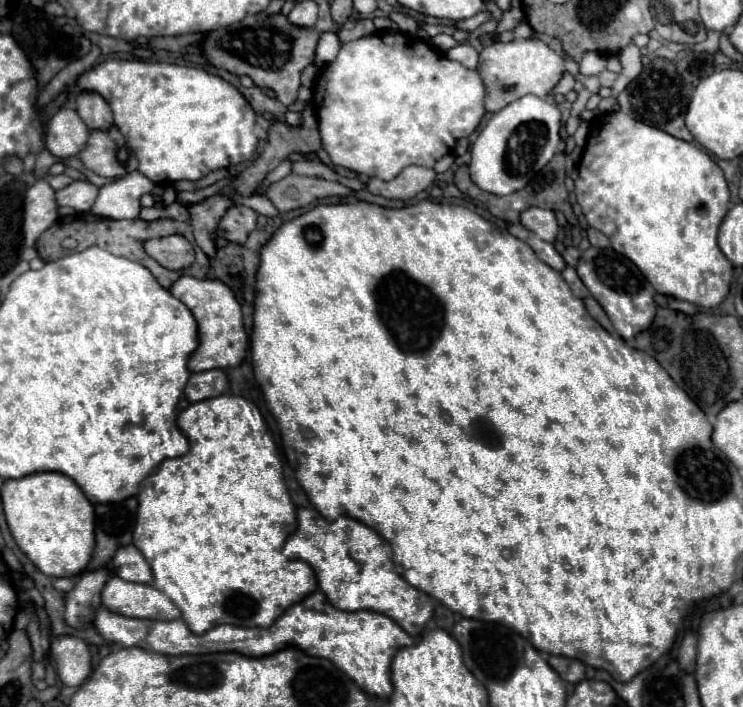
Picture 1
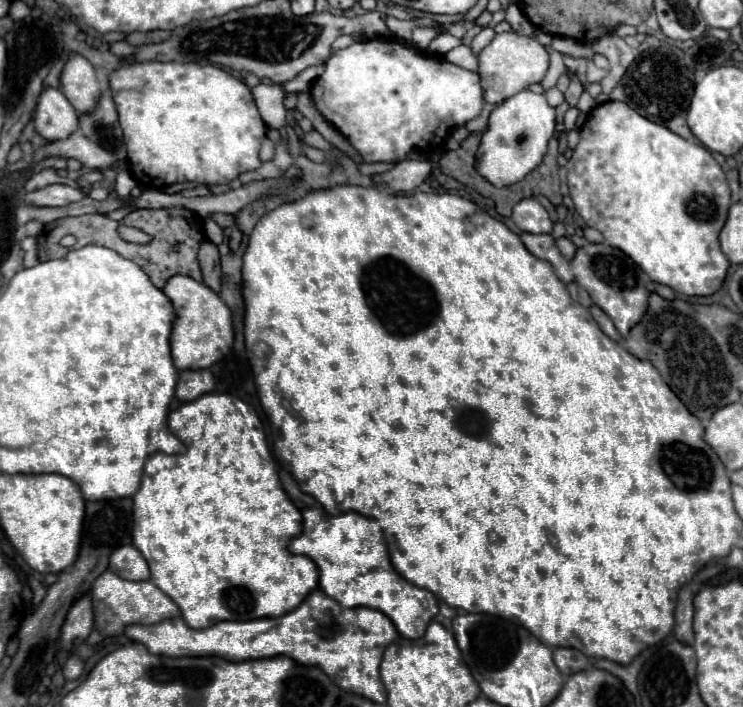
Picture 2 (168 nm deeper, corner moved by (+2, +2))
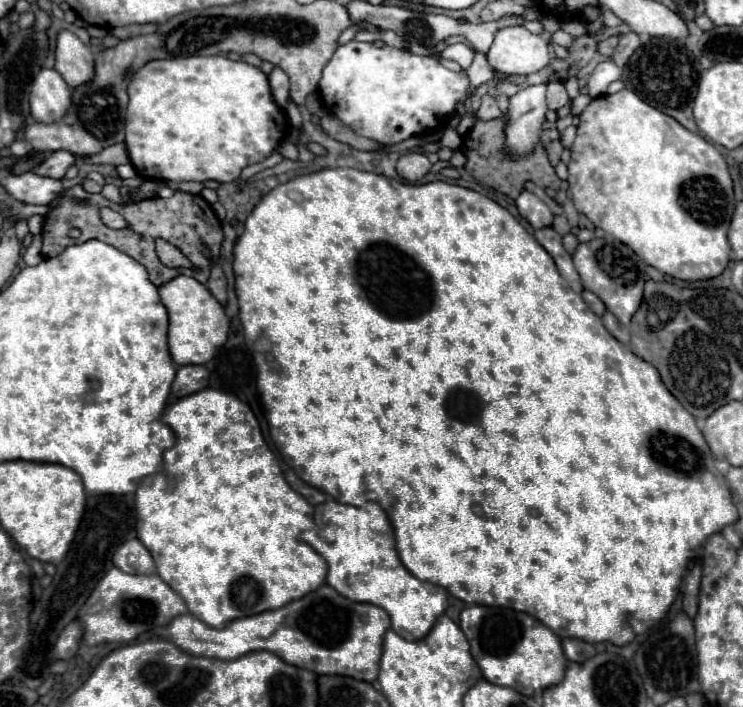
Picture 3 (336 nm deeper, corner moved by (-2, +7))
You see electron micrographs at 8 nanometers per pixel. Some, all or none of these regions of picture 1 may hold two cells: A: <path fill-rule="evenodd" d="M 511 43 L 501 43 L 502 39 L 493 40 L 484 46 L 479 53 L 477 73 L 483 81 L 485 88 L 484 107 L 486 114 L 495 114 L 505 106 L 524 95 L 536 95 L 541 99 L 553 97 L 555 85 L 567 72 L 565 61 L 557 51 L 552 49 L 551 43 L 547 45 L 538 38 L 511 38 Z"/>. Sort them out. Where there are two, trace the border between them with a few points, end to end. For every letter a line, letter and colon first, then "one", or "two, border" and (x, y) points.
A: one

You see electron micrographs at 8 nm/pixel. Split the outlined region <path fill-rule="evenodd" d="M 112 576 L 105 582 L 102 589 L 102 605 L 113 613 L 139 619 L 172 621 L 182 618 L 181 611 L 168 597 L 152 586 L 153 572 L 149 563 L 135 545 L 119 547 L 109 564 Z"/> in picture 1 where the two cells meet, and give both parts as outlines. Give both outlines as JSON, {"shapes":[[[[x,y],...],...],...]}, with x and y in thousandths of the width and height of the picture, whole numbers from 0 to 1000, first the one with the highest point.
{"shapes":[[[[182,771],[160,774],[147,798],[151,812],[179,825],[205,826],[206,809]]],[[[155,812],[141,823],[136,846],[147,864],[168,873],[213,878],[245,874],[242,861],[205,826],[167,822]]]]}

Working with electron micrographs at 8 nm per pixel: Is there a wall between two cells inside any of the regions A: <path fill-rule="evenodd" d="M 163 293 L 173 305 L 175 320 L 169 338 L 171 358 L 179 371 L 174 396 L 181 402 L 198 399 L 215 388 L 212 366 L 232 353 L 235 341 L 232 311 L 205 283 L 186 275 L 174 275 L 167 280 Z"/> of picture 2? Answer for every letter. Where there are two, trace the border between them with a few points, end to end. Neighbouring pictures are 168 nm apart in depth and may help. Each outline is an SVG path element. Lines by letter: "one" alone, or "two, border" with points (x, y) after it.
A: two, border (210, 369), (208, 367), (184, 369), (179, 372)

